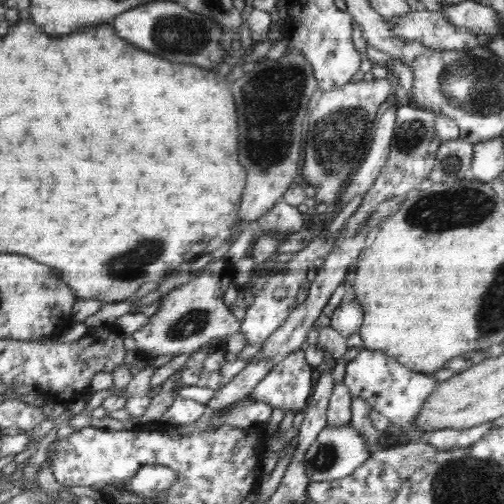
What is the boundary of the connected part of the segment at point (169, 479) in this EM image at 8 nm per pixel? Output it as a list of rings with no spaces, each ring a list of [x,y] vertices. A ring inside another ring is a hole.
[[[146,464],[130,478],[130,482],[124,484],[124,487],[138,495],[152,498],[169,489],[177,476],[178,472],[174,472],[165,464]]]

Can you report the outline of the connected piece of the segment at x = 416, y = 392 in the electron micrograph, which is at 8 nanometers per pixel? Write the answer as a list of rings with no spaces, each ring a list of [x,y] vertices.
[[[362,348],[356,358],[348,363],[343,384],[350,389],[352,396],[360,396],[373,408],[380,411],[391,420],[395,428],[404,431],[404,438],[410,442],[421,441],[425,431],[414,425],[416,416],[420,414],[424,402],[436,390],[437,380],[432,374],[420,374],[410,371],[406,366],[399,364],[394,357],[383,351],[372,351]]]

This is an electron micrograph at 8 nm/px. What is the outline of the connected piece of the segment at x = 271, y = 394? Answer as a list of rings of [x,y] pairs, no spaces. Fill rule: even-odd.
[[[297,351],[282,360],[280,363],[276,363],[271,372],[246,396],[248,400],[258,400],[269,404],[273,409],[285,410],[285,414],[290,412],[304,411],[308,406],[308,400],[314,390],[314,384],[312,384],[312,370],[306,360],[303,351]]]

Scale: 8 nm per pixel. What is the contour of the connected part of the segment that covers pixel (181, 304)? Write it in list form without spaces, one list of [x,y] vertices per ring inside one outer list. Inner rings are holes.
[[[225,258],[212,261],[194,279],[174,288],[160,300],[156,314],[133,334],[138,352],[151,354],[154,359],[164,354],[194,354],[204,344],[212,341],[221,343],[227,336],[241,330],[243,322],[233,316],[224,302],[224,292],[232,284],[232,276],[226,273],[226,262]]]

